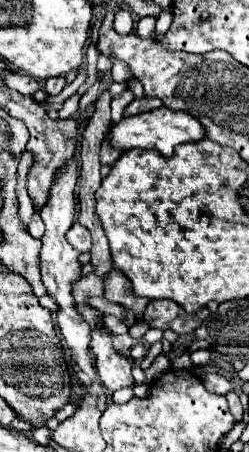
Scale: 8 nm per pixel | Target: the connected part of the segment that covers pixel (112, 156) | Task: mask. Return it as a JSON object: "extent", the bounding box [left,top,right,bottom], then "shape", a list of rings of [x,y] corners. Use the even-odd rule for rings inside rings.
{"extent":[101,137,121,165],"shape":[[[109,137],[103,141],[103,147],[101,147],[101,165],[113,165],[119,157],[121,157],[121,149],[115,149],[113,145],[111,145],[111,141],[109,141]]]}

